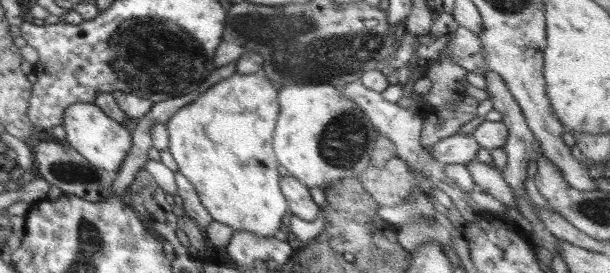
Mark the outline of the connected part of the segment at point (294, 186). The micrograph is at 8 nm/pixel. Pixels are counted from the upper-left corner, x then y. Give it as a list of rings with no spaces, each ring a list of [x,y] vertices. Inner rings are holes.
[[[290,174],[285,177],[282,176],[280,178],[280,189],[283,196],[287,199],[290,215],[298,216],[309,222],[317,218],[321,209],[312,199],[309,188],[300,180]]]

